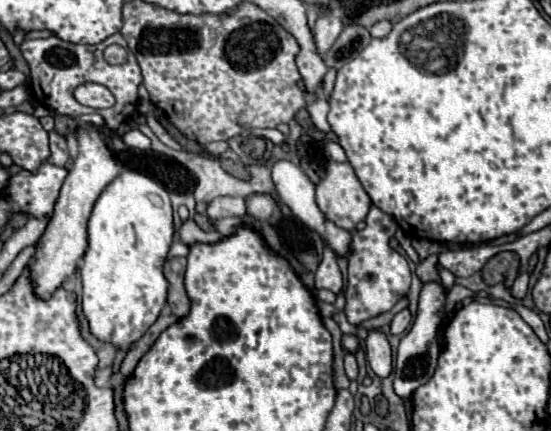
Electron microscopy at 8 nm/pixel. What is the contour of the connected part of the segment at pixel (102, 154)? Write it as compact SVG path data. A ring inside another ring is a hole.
M78 126L76 128L76 140L78 140L78 156L72 160L72 168L68 170L68 176L58 192L58 200L54 204L54 212L48 218L48 226L44 234L36 240L32 262L26 266L30 272L30 284L38 298L46 300L50 298L74 272L78 266L78 260L84 256L88 240L86 240L86 222L90 218L90 212L94 208L94 202L98 200L100 192L118 176L118 164L106 146L104 136L94 126Z

